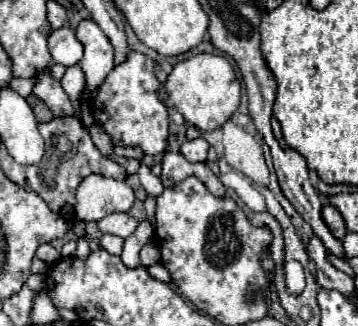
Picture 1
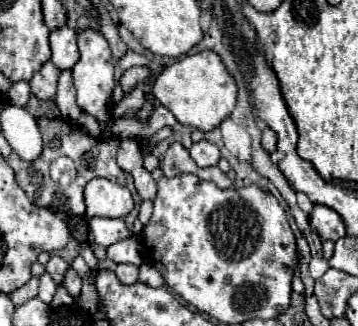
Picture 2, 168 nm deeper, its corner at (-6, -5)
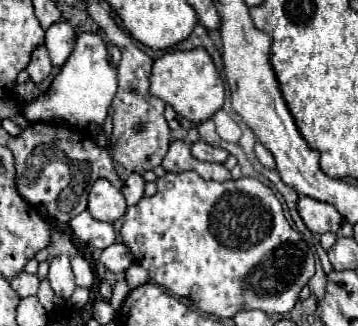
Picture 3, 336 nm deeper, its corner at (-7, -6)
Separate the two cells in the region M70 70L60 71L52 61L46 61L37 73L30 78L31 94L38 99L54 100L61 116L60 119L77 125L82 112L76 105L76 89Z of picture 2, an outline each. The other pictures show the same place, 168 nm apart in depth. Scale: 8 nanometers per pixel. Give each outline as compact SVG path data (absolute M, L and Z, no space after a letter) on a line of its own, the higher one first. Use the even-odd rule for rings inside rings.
M46 61L42 68L37 73L33 73L32 78L30 78L31 94L42 100L56 99L56 85L60 74L60 69L55 67L52 61Z
M71 69L61 71L56 85L57 94L54 101L57 105L56 107L59 108L58 110L61 113L60 119L70 121L70 123L77 125L78 117L82 110L76 105L76 89L74 89L71 71Z

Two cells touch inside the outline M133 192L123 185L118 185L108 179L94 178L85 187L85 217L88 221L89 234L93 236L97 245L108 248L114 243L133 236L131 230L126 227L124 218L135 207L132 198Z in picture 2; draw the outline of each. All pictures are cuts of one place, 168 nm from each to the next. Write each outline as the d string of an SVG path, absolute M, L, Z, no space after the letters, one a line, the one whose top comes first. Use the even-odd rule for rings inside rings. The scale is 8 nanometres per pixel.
M94 178L85 187L85 217L125 218L135 207L133 192L108 179Z
M89 217L87 219L89 234L97 245L108 248L114 243L133 236L126 227L123 218Z

